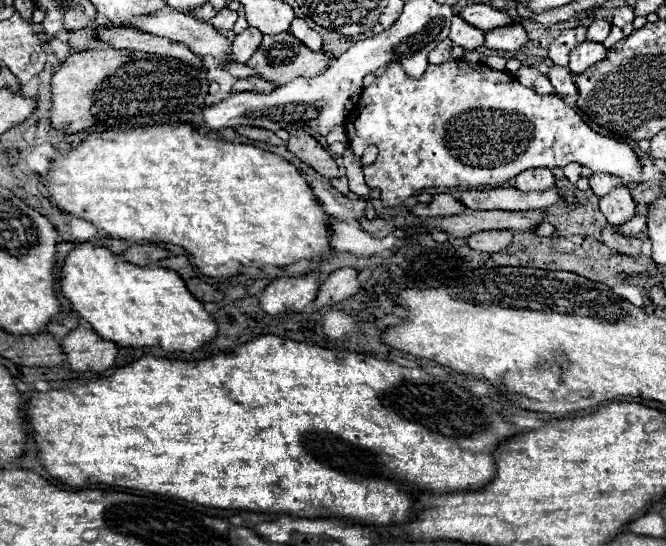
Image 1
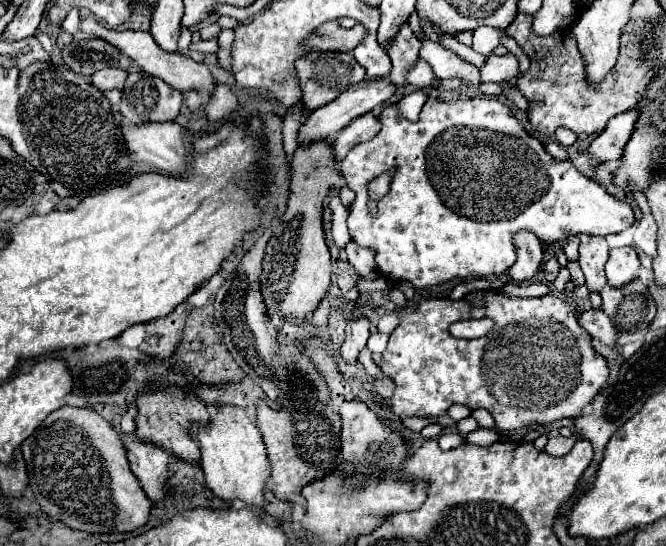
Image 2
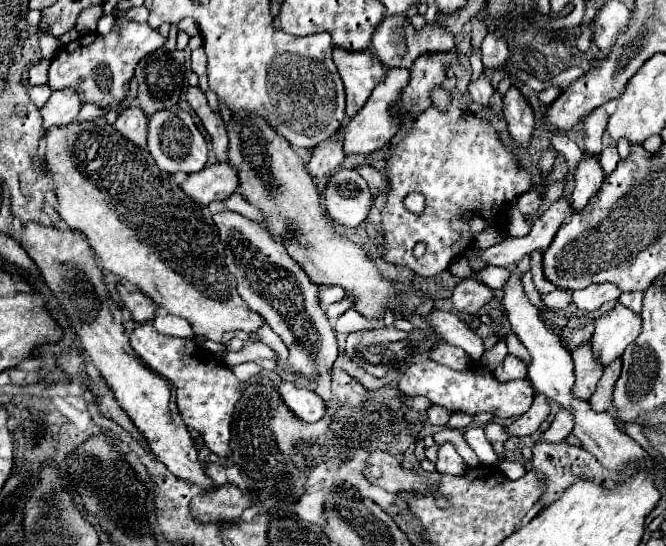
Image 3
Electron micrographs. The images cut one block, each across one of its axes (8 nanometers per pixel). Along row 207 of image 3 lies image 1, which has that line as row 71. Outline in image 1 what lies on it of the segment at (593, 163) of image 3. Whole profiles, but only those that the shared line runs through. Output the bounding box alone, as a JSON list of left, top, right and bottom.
[570,42,606,76]

